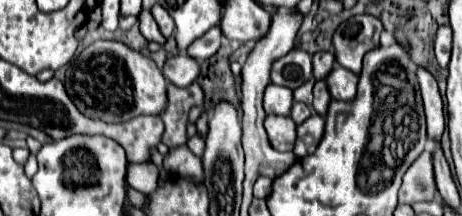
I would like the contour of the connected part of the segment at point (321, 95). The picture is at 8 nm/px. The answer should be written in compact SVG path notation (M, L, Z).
M319 80L315 82L315 88L313 88L313 110L319 114L319 116L325 116L327 114L327 106L331 102L331 94L327 90L327 84L325 80Z

